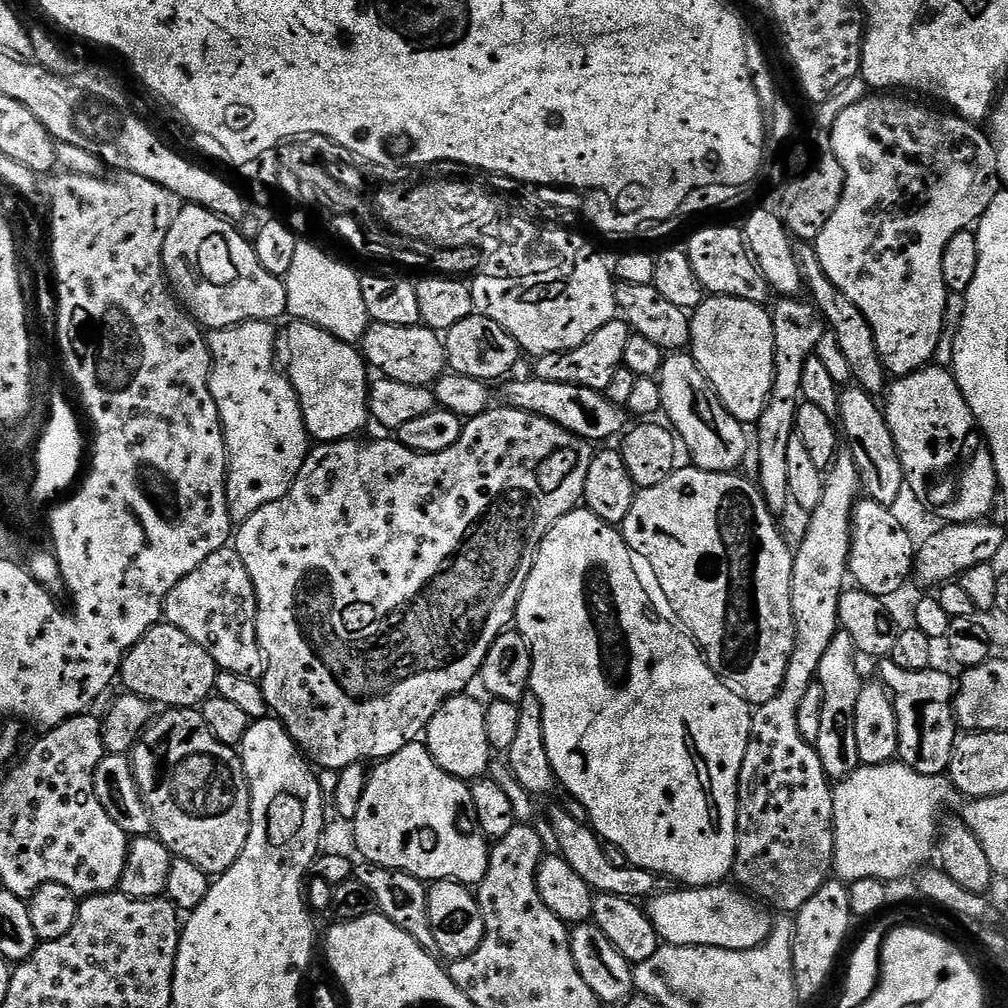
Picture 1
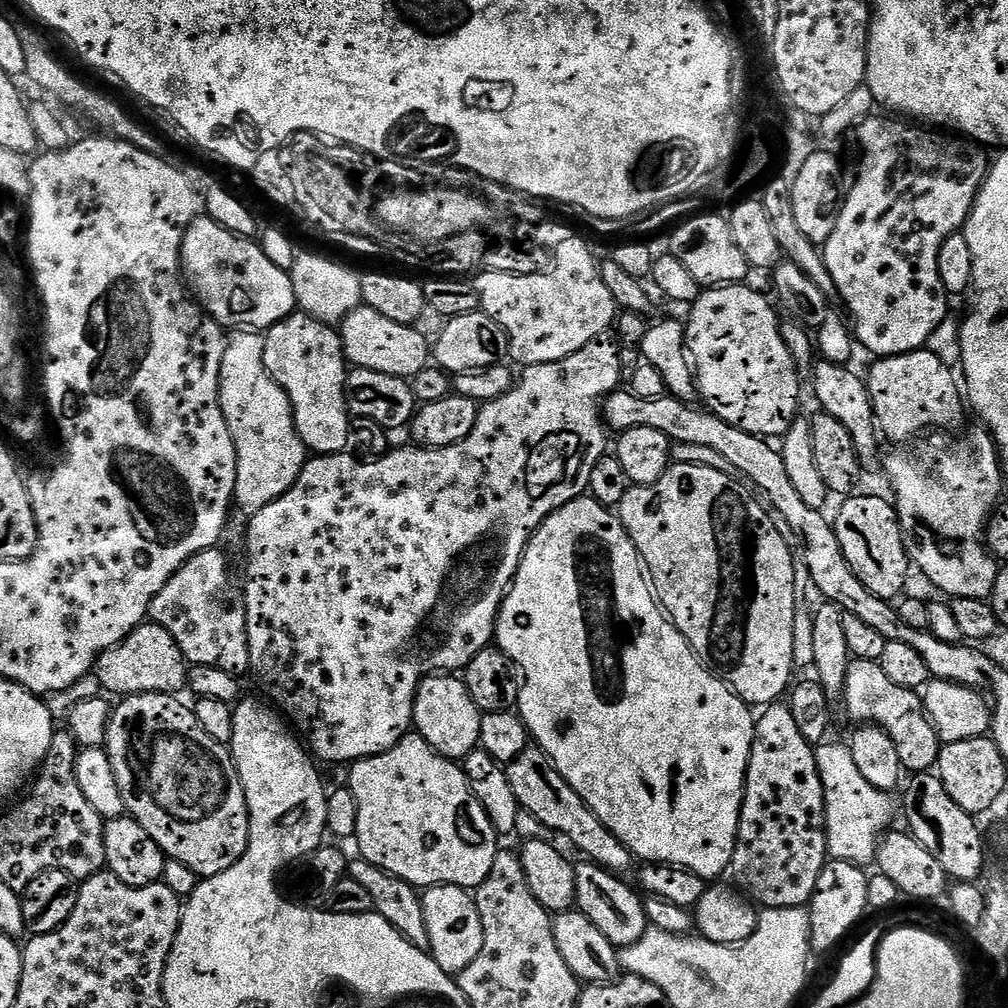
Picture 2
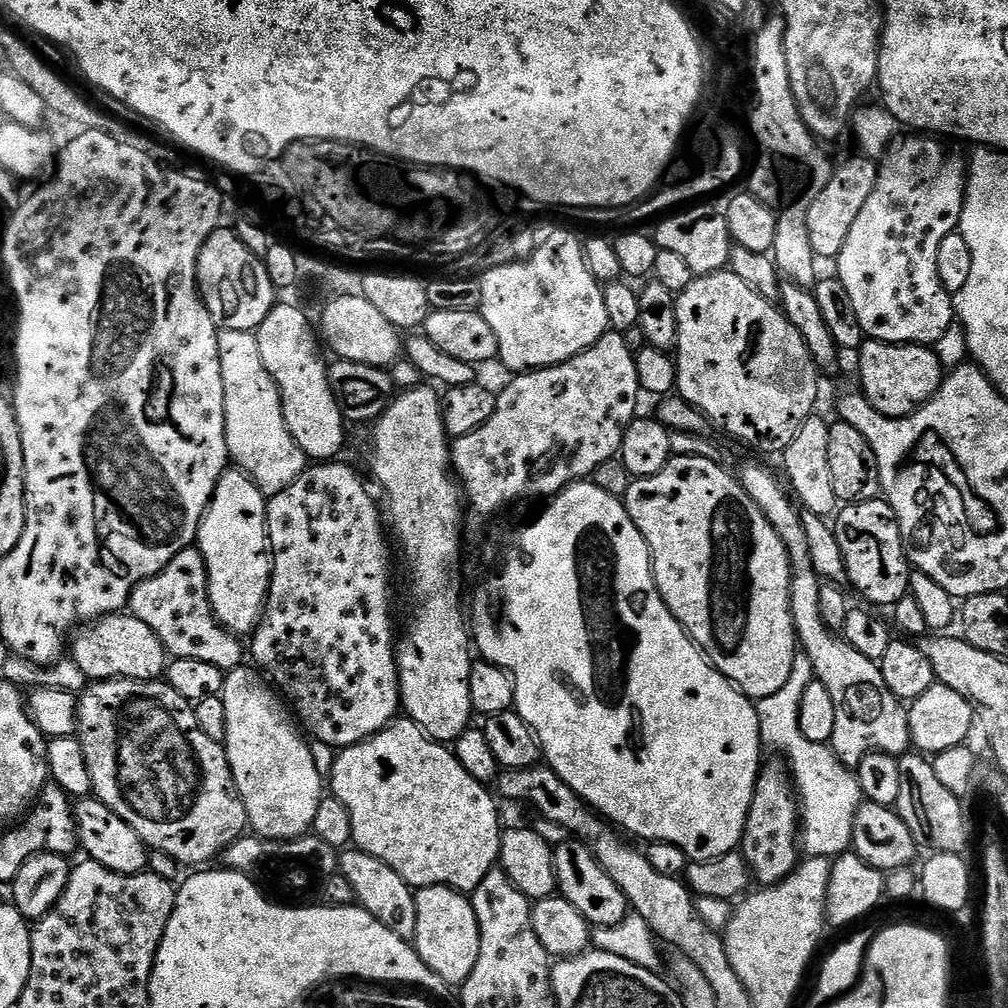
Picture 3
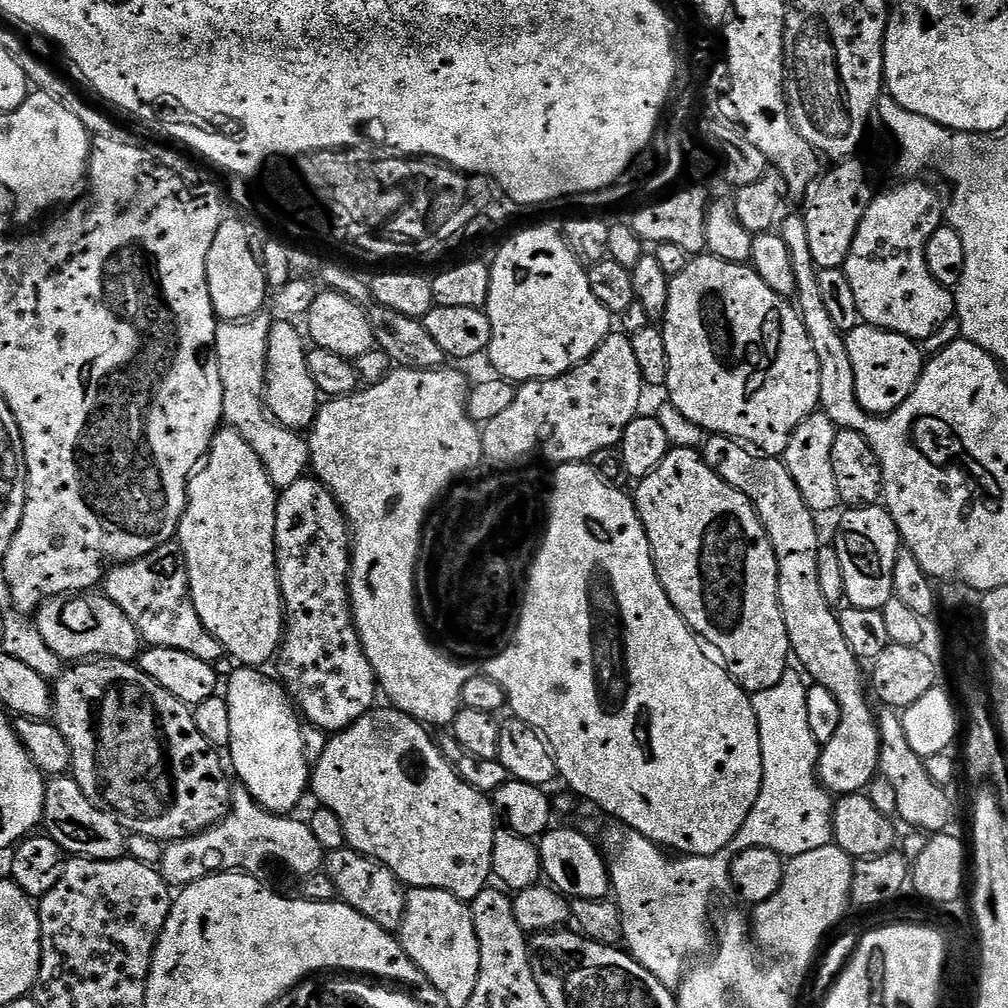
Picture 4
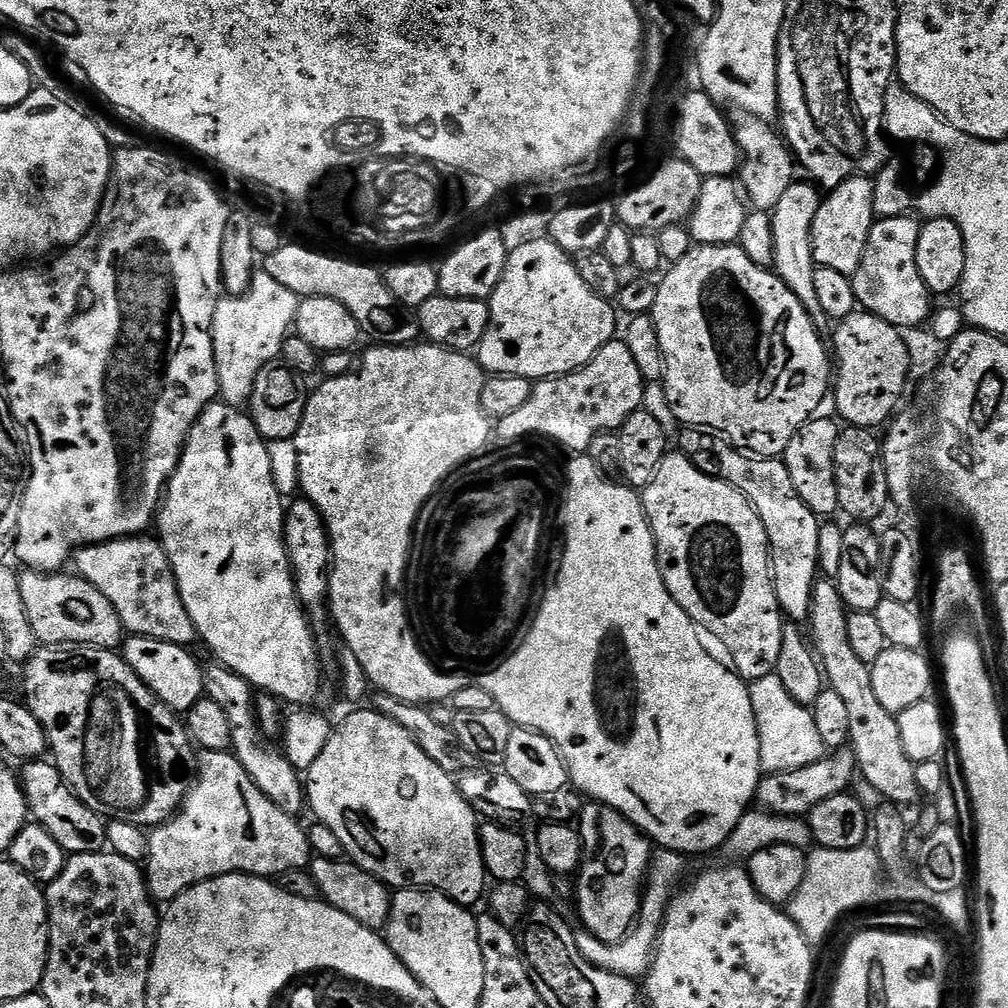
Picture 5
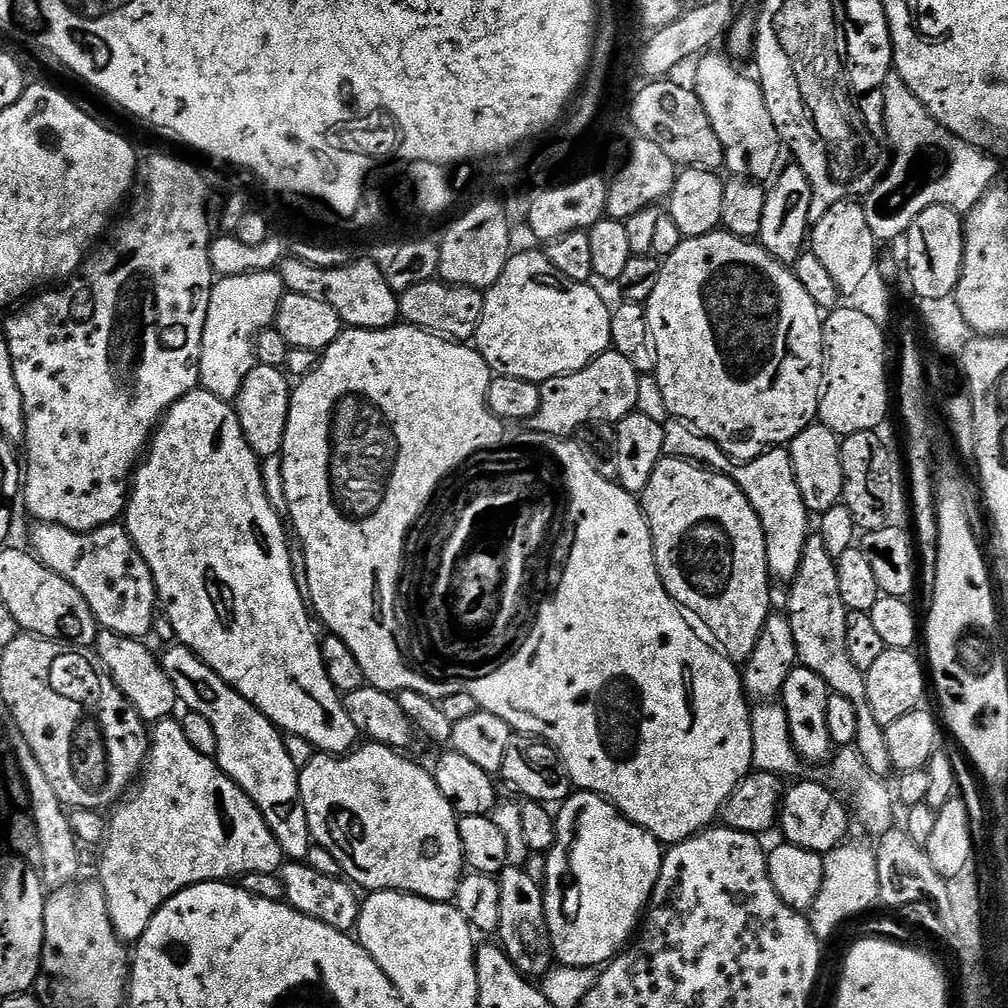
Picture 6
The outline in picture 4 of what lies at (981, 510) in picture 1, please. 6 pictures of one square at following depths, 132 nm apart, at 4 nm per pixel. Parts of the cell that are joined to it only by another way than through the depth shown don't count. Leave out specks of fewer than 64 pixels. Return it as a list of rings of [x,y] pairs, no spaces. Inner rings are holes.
[[[863,322],[847,333],[844,341],[846,354],[850,354],[850,366],[854,366],[854,390],[862,410],[873,416],[887,416],[910,398],[926,363],[926,356],[920,353],[921,345],[917,341]]]

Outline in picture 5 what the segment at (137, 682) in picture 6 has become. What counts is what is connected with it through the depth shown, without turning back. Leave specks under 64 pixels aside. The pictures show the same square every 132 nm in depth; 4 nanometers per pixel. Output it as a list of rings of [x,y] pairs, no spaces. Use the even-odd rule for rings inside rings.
[[[129,635],[122,644],[122,655],[130,670],[134,670],[136,677],[156,695],[157,700],[177,714],[187,714],[206,692],[205,669],[200,669],[199,662],[190,653],[188,648],[145,636]]]

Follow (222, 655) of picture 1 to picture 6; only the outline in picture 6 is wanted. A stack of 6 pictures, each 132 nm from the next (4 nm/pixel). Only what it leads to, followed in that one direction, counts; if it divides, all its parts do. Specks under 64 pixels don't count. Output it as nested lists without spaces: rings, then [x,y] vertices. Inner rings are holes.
[[[33,523],[31,551],[45,566],[76,585],[96,610],[99,623],[118,636],[147,637],[156,616],[156,579],[123,523],[107,524],[89,532],[62,524]]]

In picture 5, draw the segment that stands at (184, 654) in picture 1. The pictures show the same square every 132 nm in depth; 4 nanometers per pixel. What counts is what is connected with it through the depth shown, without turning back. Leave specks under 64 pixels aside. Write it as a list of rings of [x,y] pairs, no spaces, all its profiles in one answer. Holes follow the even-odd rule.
[[[24,570],[19,573],[22,604],[37,641],[44,646],[91,646],[116,650],[126,629],[114,606],[79,574],[49,574]]]

